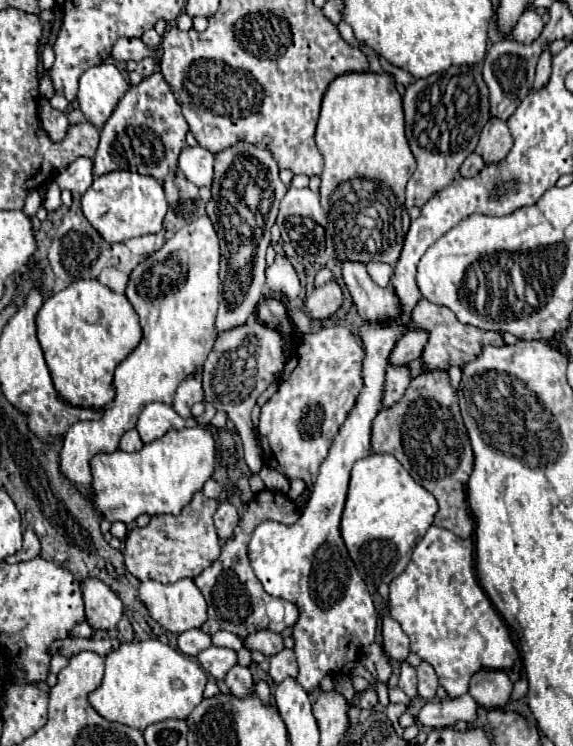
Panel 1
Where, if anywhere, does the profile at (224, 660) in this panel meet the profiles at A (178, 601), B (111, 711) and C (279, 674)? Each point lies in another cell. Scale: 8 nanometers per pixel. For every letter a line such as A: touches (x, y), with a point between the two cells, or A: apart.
A: apart
B: touches (202, 667)
C: apart

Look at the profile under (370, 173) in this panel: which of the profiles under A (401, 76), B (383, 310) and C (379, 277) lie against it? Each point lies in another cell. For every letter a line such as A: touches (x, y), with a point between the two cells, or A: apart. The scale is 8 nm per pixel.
A: touches (391, 75)
B: touches (354, 261)
C: touches (380, 261)

